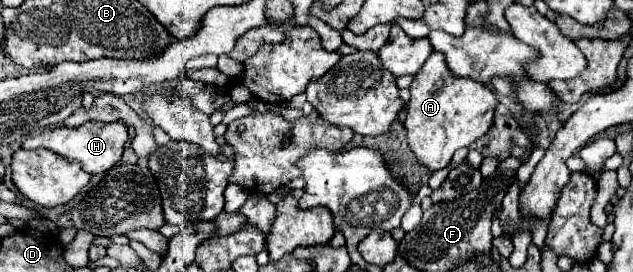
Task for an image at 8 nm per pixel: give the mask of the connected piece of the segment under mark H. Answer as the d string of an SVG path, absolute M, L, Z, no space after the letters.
M90 120L78 128L54 128L54 130L46 130L34 138L24 140L22 148L24 150L34 150L34 148L46 148L52 150L54 154L70 160L70 162L78 162L82 166L82 170L86 170L88 174L100 174L110 170L112 166L116 166L120 162L120 156L124 152L124 144L128 140L128 132L126 126L122 122L96 122Z

